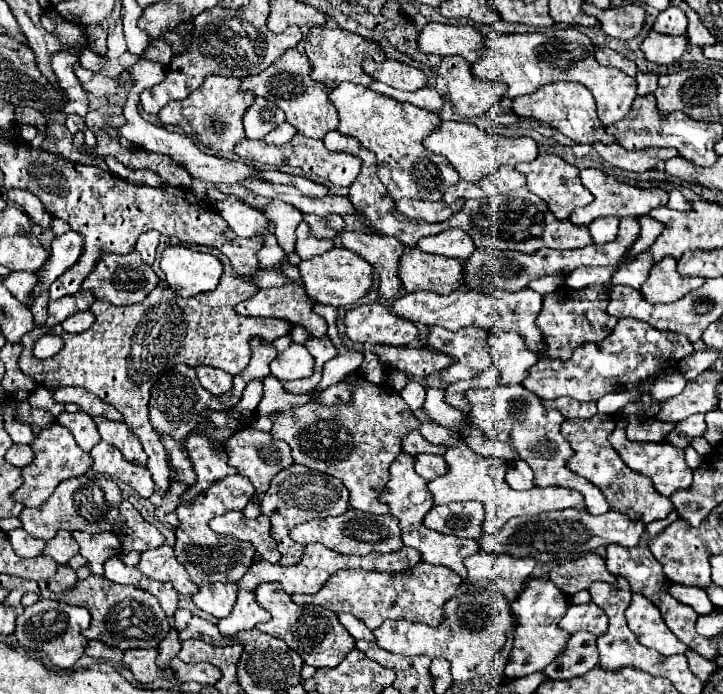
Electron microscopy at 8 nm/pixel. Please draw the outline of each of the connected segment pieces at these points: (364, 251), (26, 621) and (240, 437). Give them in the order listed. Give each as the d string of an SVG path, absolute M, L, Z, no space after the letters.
M343 232L341 244L373 266L379 276L379 298L389 300L397 296L401 288L401 282L397 278L397 260L405 250L405 246L397 242L397 238L365 232Z
M37 600L33 606L25 608L21 616L17 616L17 626L15 626L15 636L17 642L33 652L41 652L49 656L49 660L61 668L73 668L73 664L83 656L83 650L87 646L87 640L83 638L83 630L89 626L91 614L87 608L55 602L55 600Z
M245 428L235 432L229 440L227 440L227 458L229 458L229 466L235 466L239 470L239 474L247 476L251 480L251 484L255 486L257 494L263 494L269 488L271 478L281 472L283 468L293 464L291 458L291 448L287 442L283 440L273 440L269 432L261 432L255 428Z

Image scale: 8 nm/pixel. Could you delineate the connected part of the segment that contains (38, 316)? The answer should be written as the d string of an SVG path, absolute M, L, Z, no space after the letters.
M47 290L41 292L41 296L33 302L31 306L31 314L35 318L35 326L45 326L45 320L47 320L47 304L49 304L49 296L47 296Z

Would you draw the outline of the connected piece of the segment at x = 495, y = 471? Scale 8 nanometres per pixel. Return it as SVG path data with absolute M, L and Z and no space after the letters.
M459 440L453 448L445 452L445 462L447 462L447 474L433 478L429 482L429 490L433 494L433 502L437 504L437 492L449 492L449 502L461 502L461 500L479 500L485 504L487 514L485 522L481 524L485 534L497 532L509 518L515 516L535 516L543 512L553 512L553 510L565 510L565 508L575 508L579 512L587 512L583 506L583 496L577 494L577 490L567 490L567 488L531 488L525 492L513 490L505 482L505 472L507 464L499 458L485 458L473 454L463 440Z

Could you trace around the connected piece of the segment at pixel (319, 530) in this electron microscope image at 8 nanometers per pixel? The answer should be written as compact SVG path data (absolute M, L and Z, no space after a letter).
M349 508L345 514L337 518L321 518L321 520L311 520L305 524L299 524L291 530L291 538L303 546L319 542L339 554L357 554L365 556L369 552L395 552L403 546L401 542L401 530L399 530L399 520L391 514L367 514Z

